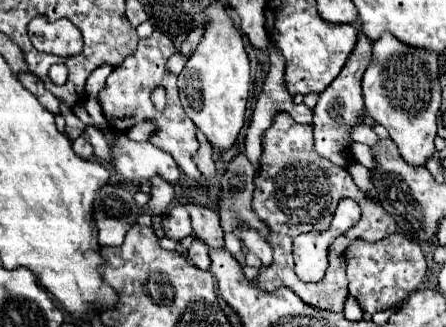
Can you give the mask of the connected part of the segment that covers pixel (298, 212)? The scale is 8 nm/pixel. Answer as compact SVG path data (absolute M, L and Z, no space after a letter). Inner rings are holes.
M278 113L274 117L274 123L272 127L264 133L264 151L262 151L262 157L260 157L260 169L258 169L258 175L254 179L256 183L256 189L254 189L254 213L268 223L268 227L272 229L270 233L270 247L274 249L274 261L270 267L266 269L260 269L258 273L258 287L264 289L264 291L276 291L280 287L288 287L292 289L304 303L312 305L312 307L320 307L320 309L326 309L326 311L342 311L344 309L344 301L348 297L348 277L346 277L346 271L344 271L344 259L342 259L342 253L348 249L348 243L352 239L364 239L364 241L380 241L382 237L390 235L396 231L396 223L394 219L374 201L370 201L358 187L356 183L352 181L350 173L348 171L342 171L340 167L336 167L334 163L330 161L322 161L320 155L316 153L314 149L314 137L312 137L312 125L300 125L296 123L288 113ZM344 197L350 197L354 199L360 207L362 207L362 219L358 225L354 225L348 233L344 233L340 239L334 241L332 245L332 251L330 251L330 273L326 273L324 281L318 281L318 283L304 283L296 277L294 269L292 269L292 241L302 235L302 233L308 233L308 231L326 231L330 227L330 221L334 217L334 211L336 211L336 205L340 199Z

